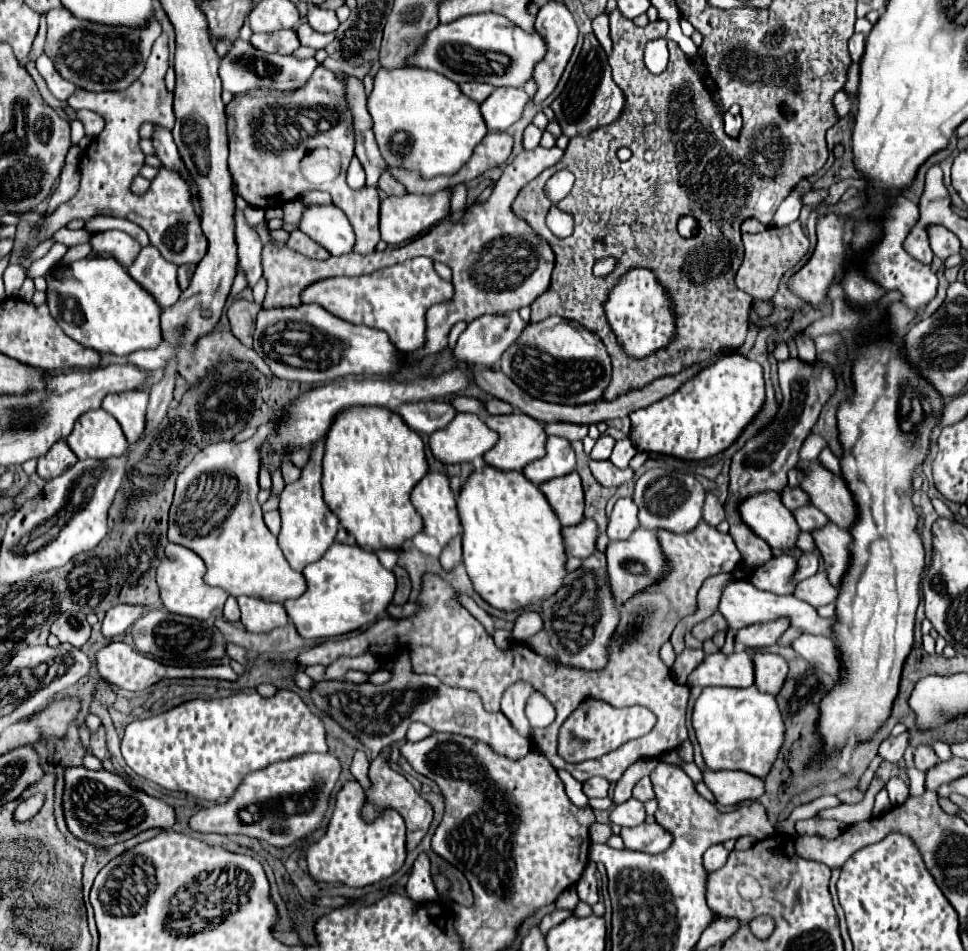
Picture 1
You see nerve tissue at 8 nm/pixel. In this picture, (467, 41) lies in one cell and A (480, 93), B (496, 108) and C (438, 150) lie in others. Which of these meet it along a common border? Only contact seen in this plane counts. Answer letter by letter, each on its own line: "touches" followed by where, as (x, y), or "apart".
A: touches (478, 82)
B: touches (509, 86)
C: touches (434, 71)

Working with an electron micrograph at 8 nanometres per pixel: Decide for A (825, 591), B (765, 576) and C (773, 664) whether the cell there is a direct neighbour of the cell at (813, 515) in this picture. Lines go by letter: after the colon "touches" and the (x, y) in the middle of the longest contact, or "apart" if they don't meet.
A: apart
B: apart
C: apart

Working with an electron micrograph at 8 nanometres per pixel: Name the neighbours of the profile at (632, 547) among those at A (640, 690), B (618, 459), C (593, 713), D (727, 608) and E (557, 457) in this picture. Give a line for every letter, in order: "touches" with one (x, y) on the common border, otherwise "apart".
A: touches (664, 575)
B: apart
C: apart
D: apart
E: apart

